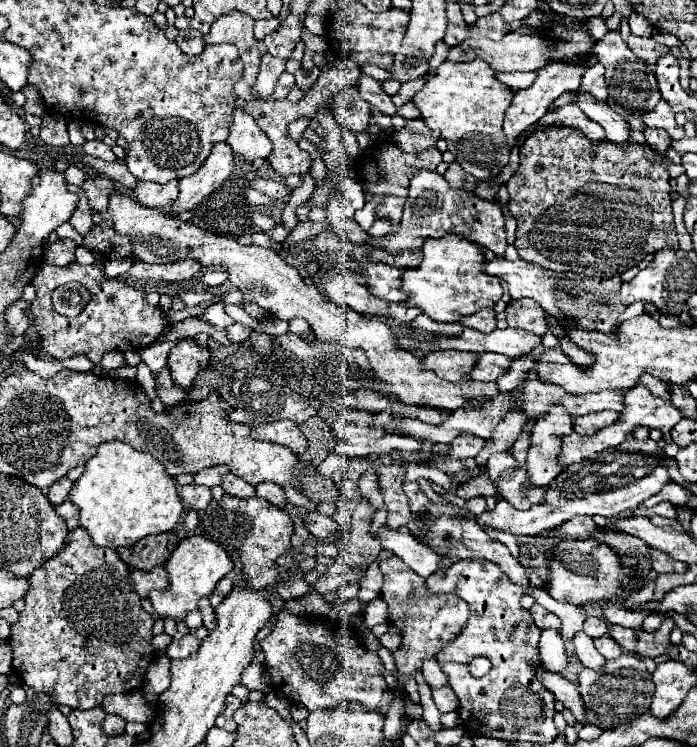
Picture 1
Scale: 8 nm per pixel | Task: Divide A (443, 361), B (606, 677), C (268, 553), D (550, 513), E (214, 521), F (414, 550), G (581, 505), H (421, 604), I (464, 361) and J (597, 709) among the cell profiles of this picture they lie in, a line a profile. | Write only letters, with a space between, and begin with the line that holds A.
A I
B J
C E
D G
F
H

